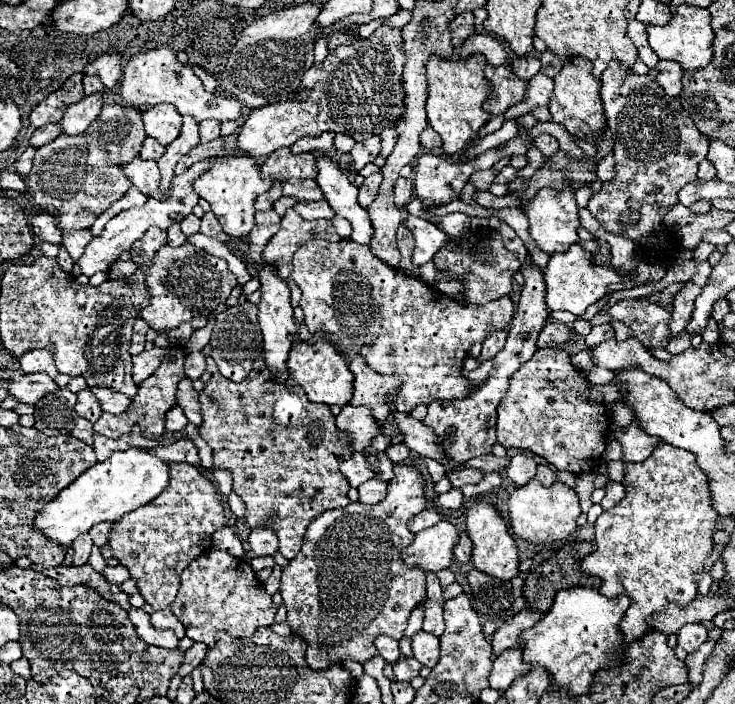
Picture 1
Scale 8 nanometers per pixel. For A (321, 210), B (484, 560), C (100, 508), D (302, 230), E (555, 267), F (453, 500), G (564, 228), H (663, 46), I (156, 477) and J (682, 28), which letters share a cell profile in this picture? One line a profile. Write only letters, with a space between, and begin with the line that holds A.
A
B
C I
D
E
F
G
H J

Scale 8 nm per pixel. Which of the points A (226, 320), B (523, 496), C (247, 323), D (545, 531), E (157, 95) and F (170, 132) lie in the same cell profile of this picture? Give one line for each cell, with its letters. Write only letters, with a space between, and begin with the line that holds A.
A C
B D
E
F

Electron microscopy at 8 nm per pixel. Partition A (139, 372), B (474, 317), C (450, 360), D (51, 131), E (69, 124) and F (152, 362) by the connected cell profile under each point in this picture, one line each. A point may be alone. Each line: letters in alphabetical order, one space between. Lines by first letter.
A F
B C
D
E

